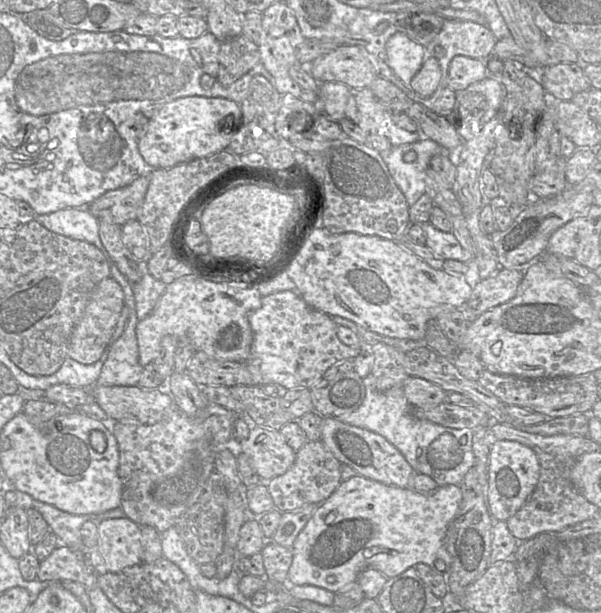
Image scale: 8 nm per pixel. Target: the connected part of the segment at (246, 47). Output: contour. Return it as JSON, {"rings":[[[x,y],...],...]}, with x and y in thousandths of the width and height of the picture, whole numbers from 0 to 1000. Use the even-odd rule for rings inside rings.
{"rings":[[[404,54],[368,67],[363,134],[379,140],[433,103],[429,75]]]}

